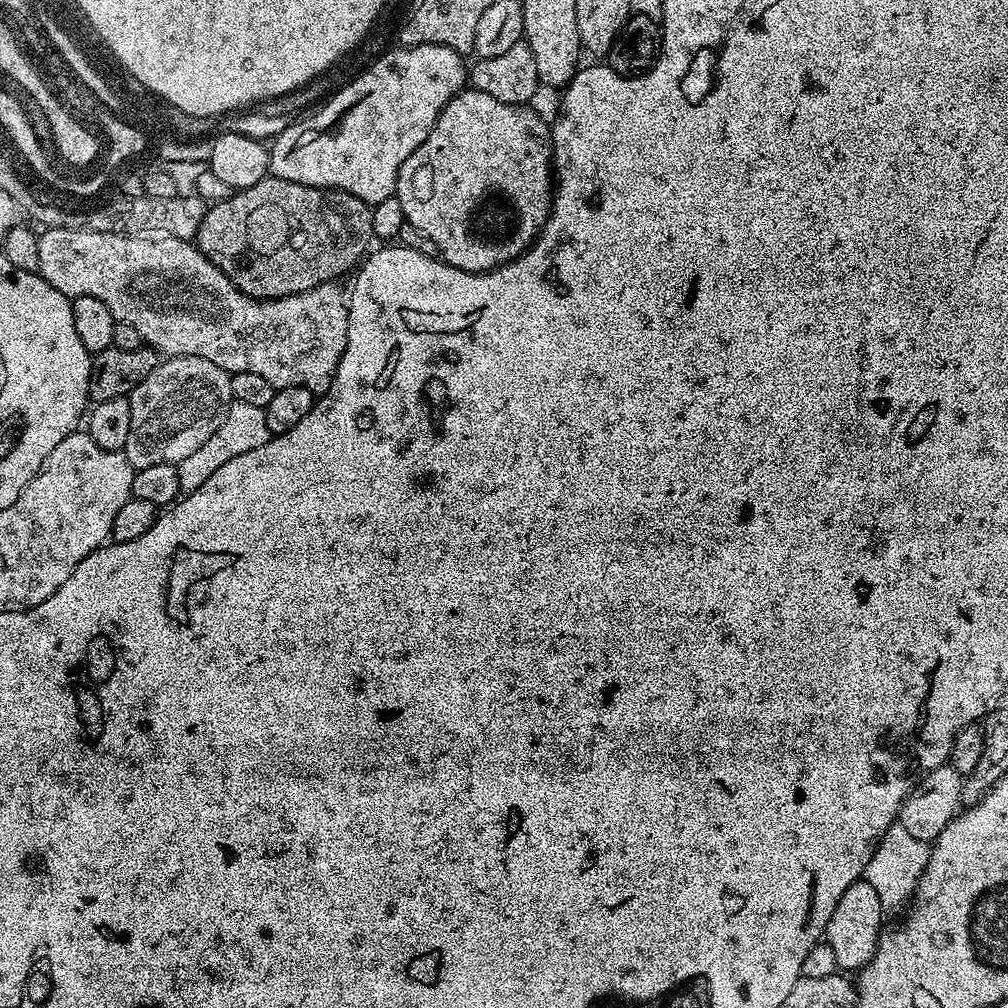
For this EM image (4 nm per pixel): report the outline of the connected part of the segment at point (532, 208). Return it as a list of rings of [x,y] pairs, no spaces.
[[[469,87],[467,90],[460,91],[445,106],[438,122],[434,122],[434,130],[430,130],[426,142],[422,142],[422,146],[418,146],[418,150],[414,150],[414,154],[410,154],[410,158],[406,158],[406,162],[402,162],[402,170],[398,174],[396,183],[396,197],[398,202],[402,202],[404,219],[411,227],[413,224],[418,231],[428,232],[433,246],[437,248],[435,251],[438,253],[439,259],[443,260],[445,264],[467,272],[488,272],[492,268],[500,268],[502,265],[518,259],[522,253],[528,251],[530,245],[540,235],[540,229],[544,227],[548,220],[548,214],[552,210],[554,165],[549,121],[544,121],[534,109],[535,107],[523,104],[498,102],[498,98],[490,98],[490,94],[482,94],[478,89]]]

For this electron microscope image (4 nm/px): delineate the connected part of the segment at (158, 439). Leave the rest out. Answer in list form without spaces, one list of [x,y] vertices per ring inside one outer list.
[[[169,356],[142,378],[128,401],[130,434],[126,434],[124,457],[135,469],[158,466],[158,462],[177,465],[222,426],[222,418],[226,418],[226,410],[233,402],[230,375],[214,362],[206,362],[206,358]]]

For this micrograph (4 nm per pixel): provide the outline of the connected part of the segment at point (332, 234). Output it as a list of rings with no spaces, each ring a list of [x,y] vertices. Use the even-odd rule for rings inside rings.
[[[271,174],[264,177],[262,182],[254,182],[254,186],[233,191],[232,195],[225,200],[215,201],[207,209],[205,217],[202,218],[201,228],[197,230],[194,243],[209,260],[223,270],[232,280],[237,288],[241,289],[246,295],[252,296],[256,300],[277,300],[290,294],[302,294],[319,284],[339,281],[343,272],[351,273],[363,261],[370,245],[373,243],[372,234],[372,205],[362,202],[362,198],[354,198],[354,194],[338,192],[330,188],[315,188],[314,186],[302,186],[298,182],[286,182],[282,178]]]

